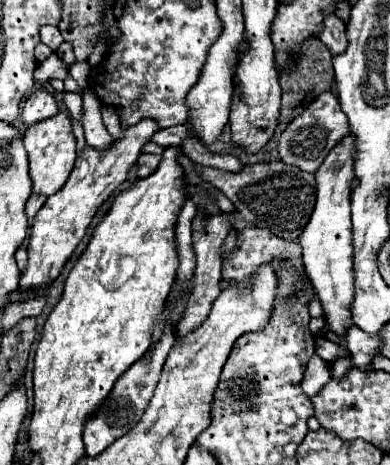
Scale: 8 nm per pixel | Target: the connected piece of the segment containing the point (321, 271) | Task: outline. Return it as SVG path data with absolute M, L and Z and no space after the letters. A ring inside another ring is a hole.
M347 133L337 147L329 151L321 167L315 171L317 179L317 201L313 215L299 237L303 249L305 273L311 279L317 297L325 311L327 327L343 335L351 325L351 301L353 301L353 245L351 245L351 181L355 177L355 153L357 139Z

